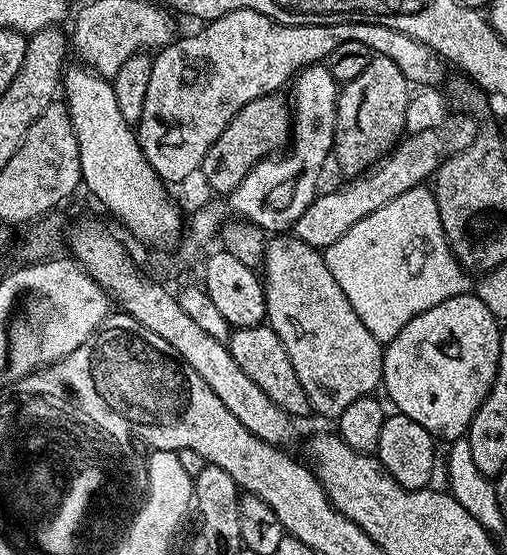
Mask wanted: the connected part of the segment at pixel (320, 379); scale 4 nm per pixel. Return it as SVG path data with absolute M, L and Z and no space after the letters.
M274 234L266 241L266 247L260 261L260 279L266 289L266 319L270 329L284 342L292 370L308 394L308 402L315 413L336 418L356 398L374 396L382 382L383 341L372 338L368 326L360 322L352 302L344 298L344 290L332 278L328 270L326 257L321 251L308 246L293 234Z

